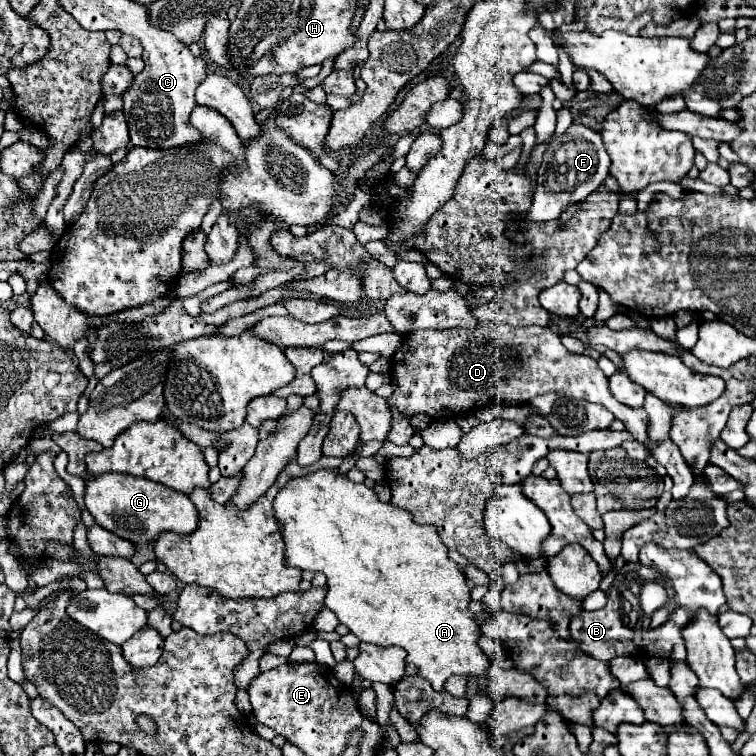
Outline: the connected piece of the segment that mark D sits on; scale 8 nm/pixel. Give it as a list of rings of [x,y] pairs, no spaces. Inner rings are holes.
[[[482,323],[478,331],[414,331],[402,339],[402,347],[390,363],[398,389],[388,399],[388,405],[394,405],[408,417],[426,413],[434,421],[456,419],[492,405],[492,399],[504,407],[524,405],[536,395],[554,391],[556,395],[586,399],[610,409],[614,417],[626,425],[626,431],[646,445],[652,451],[652,457],[668,471],[674,481],[672,495],[676,501],[686,497],[694,485],[694,477],[674,441],[664,439],[662,443],[650,443],[648,413],[644,409],[622,407],[622,403],[612,399],[608,379],[600,371],[598,363],[592,357],[568,353],[560,343],[560,337],[548,327],[506,327],[498,323]]]

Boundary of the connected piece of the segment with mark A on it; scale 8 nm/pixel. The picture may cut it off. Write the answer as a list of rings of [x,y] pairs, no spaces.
[[[318,469],[304,477],[292,479],[286,483],[286,487],[282,487],[282,491],[278,491],[273,507],[276,521],[282,525],[286,565],[326,575],[326,607],[338,617],[338,621],[350,631],[364,629],[364,635],[362,631],[352,631],[364,643],[378,647],[398,645],[406,649],[406,663],[416,665],[420,675],[428,679],[436,691],[444,689],[448,677],[456,673],[472,673],[482,691],[470,699],[468,717],[482,725],[494,709],[494,701],[484,689],[488,685],[490,659],[476,643],[480,637],[480,627],[466,607],[470,603],[470,587],[466,585],[464,571],[452,559],[448,559],[448,549],[434,527],[414,523],[408,511],[378,501],[370,487],[352,483],[338,469]]]

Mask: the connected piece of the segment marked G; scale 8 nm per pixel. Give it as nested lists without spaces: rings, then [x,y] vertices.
[[[100,475],[98,479],[88,479],[86,481],[86,507],[92,513],[92,517],[96,519],[98,525],[102,525],[104,529],[116,533],[118,537],[144,547],[152,541],[158,539],[160,533],[164,531],[172,531],[176,535],[190,535],[194,533],[194,529],[198,527],[198,511],[194,507],[194,503],[190,501],[188,495],[182,495],[178,491],[170,491],[168,487],[162,487],[150,479],[138,479],[138,477],[130,477],[130,475]]]

